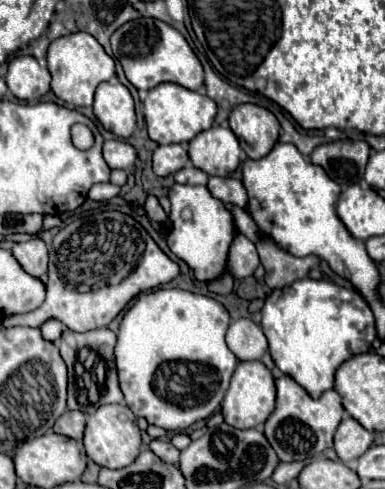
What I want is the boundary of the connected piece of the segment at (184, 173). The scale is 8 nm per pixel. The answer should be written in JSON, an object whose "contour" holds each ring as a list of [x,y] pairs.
{"contour":[[[187,164],[185,168],[181,168],[181,170],[175,174],[175,180],[177,180],[179,184],[207,184],[209,176],[207,176],[203,170],[195,168],[193,164]]]}

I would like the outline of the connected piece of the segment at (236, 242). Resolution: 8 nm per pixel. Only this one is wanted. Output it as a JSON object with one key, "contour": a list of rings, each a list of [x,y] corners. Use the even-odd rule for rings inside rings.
{"contour":[[[239,234],[233,238],[231,242],[231,248],[229,248],[229,258],[227,258],[227,272],[233,276],[233,278],[247,278],[247,276],[253,276],[255,268],[259,266],[259,256],[257,256],[257,250],[255,250],[255,244]]]}

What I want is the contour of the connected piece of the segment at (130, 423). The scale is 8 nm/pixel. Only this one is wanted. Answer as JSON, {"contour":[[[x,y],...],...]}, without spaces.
{"contour":[[[105,404],[87,418],[85,452],[95,464],[105,468],[125,468],[137,458],[139,448],[141,430],[137,426],[137,416],[127,408],[127,404]]]}

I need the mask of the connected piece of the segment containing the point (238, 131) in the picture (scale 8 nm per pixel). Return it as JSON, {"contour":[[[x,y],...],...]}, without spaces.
{"contour":[[[257,104],[235,106],[229,116],[229,126],[245,154],[253,160],[267,156],[279,138],[277,118],[267,108]]]}

